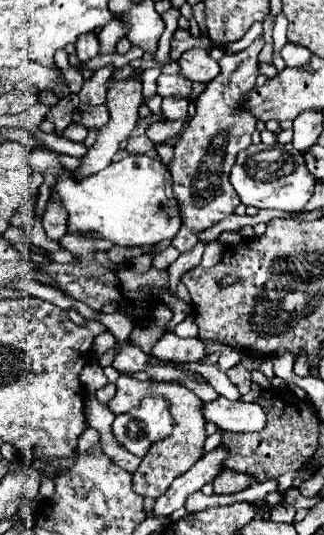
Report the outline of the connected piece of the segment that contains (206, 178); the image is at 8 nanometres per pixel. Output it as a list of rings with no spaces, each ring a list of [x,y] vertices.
[[[260,36],[246,50],[234,56],[226,54],[220,60],[220,74],[200,94],[196,116],[188,122],[188,128],[180,134],[174,146],[174,158],[168,164],[168,170],[174,178],[174,196],[184,218],[180,232],[172,238],[172,246],[182,254],[196,246],[206,228],[232,216],[240,204],[238,194],[234,194],[234,188],[230,186],[230,166],[234,166],[238,152],[252,144],[252,132],[256,130],[258,118],[244,108],[244,98],[256,86],[258,54],[264,44],[264,36]]]

